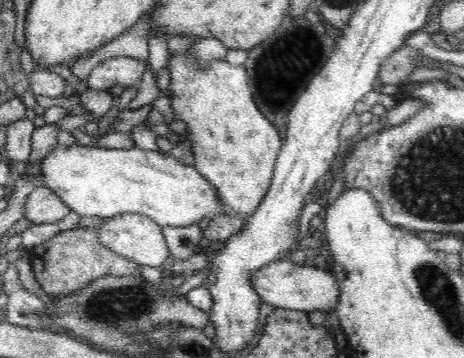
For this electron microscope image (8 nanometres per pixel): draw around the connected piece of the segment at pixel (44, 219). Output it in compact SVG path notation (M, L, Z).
M46 186L32 190L24 204L24 217L36 225L62 220L69 212L70 207L62 202L60 195Z

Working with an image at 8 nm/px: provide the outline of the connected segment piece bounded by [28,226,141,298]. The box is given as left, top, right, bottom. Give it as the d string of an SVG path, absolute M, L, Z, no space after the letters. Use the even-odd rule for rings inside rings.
M76 227L60 231L52 238L32 247L28 252L35 279L41 289L51 298L62 298L86 288L90 282L102 276L138 276L138 263L124 258L102 245L98 227Z

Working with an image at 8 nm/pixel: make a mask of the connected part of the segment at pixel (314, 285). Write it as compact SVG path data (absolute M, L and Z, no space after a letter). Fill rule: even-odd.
M288 259L272 262L264 268L260 268L252 276L252 285L256 294L262 297L262 302L272 305L276 309L285 308L290 310L324 310L329 313L336 309L340 300L340 285L334 277L333 271L323 270L316 265L294 263Z

